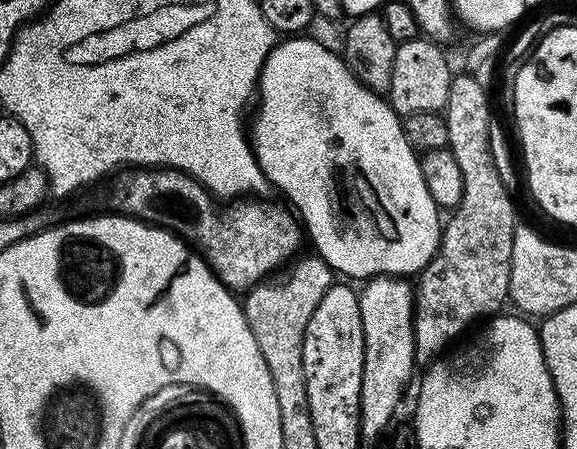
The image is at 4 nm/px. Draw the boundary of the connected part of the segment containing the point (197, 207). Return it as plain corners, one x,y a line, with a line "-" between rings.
152,166
150,169
131,169
123,174
127,173
128,175
123,175
120,179
110,180
112,183
107,187
107,203
111,207
108,208
175,232
206,259
208,267
232,292
246,293
258,283
264,282
272,273
278,272
275,270
282,263
290,264
300,254
299,246
305,243
305,231
296,212
288,209
282,202
270,203
267,197
240,197
228,202
228,207
222,211
207,188
183,171

